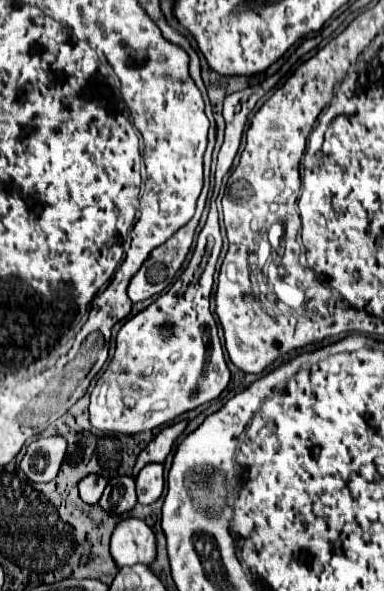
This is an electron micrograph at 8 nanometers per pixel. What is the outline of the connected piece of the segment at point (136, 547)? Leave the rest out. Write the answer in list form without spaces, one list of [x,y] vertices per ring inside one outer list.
[[[124,517],[112,533],[110,551],[118,567],[136,563],[150,565],[156,557],[156,539],[152,529],[142,519]]]

